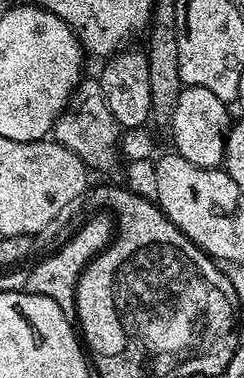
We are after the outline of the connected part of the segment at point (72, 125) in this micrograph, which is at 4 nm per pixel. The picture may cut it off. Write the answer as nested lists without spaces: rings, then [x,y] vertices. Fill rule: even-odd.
[[[82,80],[73,90],[73,102],[59,115],[53,125],[52,140],[58,141],[67,151],[79,155],[90,170],[98,169],[101,173],[113,173],[119,160],[119,126],[111,107],[107,107],[101,90],[100,80]]]

